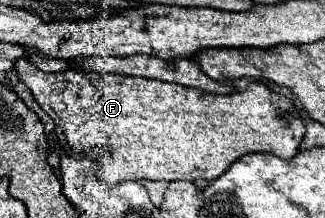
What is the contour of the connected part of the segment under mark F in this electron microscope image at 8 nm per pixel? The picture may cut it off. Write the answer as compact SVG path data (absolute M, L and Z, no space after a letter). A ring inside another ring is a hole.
M18 58L16 60L16 72L20 74L20 80L32 90L32 94L34 94L34 98L36 98L36 102L40 104L40 108L54 120L54 124L56 124L56 134L58 134L58 140L60 140L60 144L66 148L66 152L72 158L90 158L92 159L96 165L96 176L98 176L99 180L110 182L122 182L122 180L166 180L166 182L172 182L172 180L200 180L200 178L204 178L204 180L214 180L214 178L218 178L220 174L224 174L226 170L228 170L228 166L234 162L234 160L238 160L240 156L244 156L244 154L250 154L250 152L272 152L272 154L276 154L276 156L280 156L280 158L292 158L296 152L298 152L298 148L300 148L300 142L302 142L302 138L304 138L304 122L302 122L302 118L298 116L298 112L296 112L296 108L294 108L294 104L292 104L292 100L290 98L286 98L286 96L280 96L280 94L276 94L276 92L272 92L264 82L252 82L250 84L250 90L242 90L242 92L234 92L234 94L226 94L226 96L220 96L220 94L206 94L206 92L202 92L202 90L196 90L196 88L184 88L184 86L180 86L180 84L170 84L170 82L156 82L156 80L146 80L146 78L136 77L136 76L120 76L120 74L106 74L106 72L82 72L82 70L66 70L66 72L42 72L42 70L38 70L32 62L28 62L26 58ZM282 108L294 108L294 122L286 122L284 120L284 110Z

